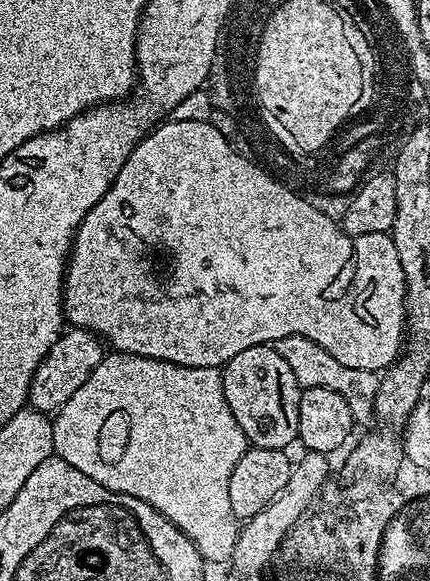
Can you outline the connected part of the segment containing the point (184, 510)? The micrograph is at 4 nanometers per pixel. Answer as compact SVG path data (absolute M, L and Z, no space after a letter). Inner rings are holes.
M110 352L110 357L104 357L98 362L92 371L90 378L77 391L71 395L64 406L56 414L53 421L54 449L56 456L63 458L75 471L83 471L95 483L107 487L116 493L131 495L135 499L143 499L151 507L155 507L173 525L177 525L192 538L201 539L201 545L208 557L217 557L219 549L219 527L229 525L229 501L221 501L221 477L229 477L231 471L235 471L235 465L239 463L245 454L247 442L243 431L229 404L225 398L225 383L220 368L208 369L207 367L185 367L179 363L160 361L159 359L135 355L134 353Z

